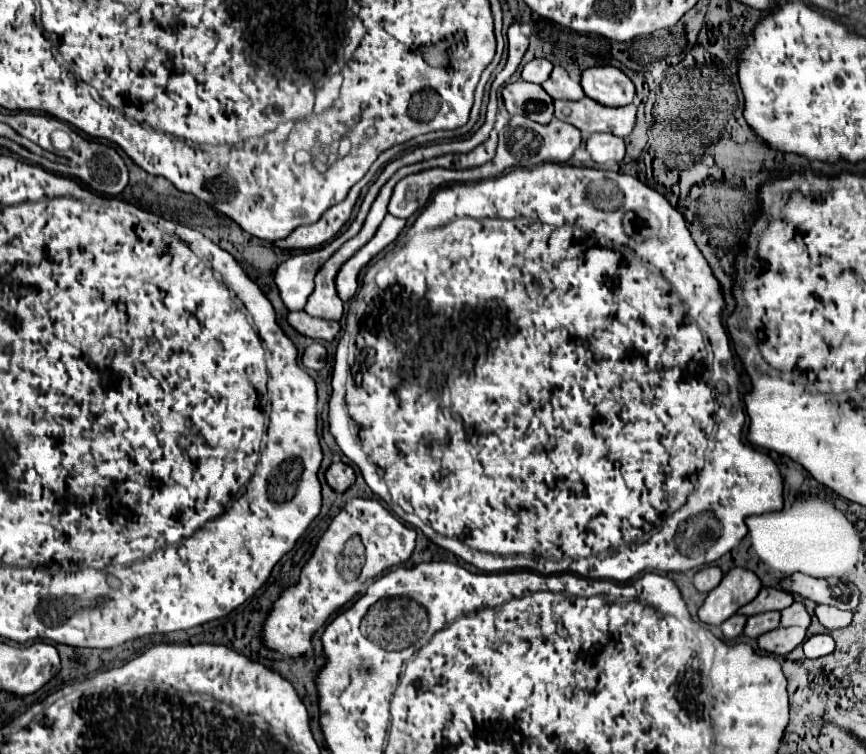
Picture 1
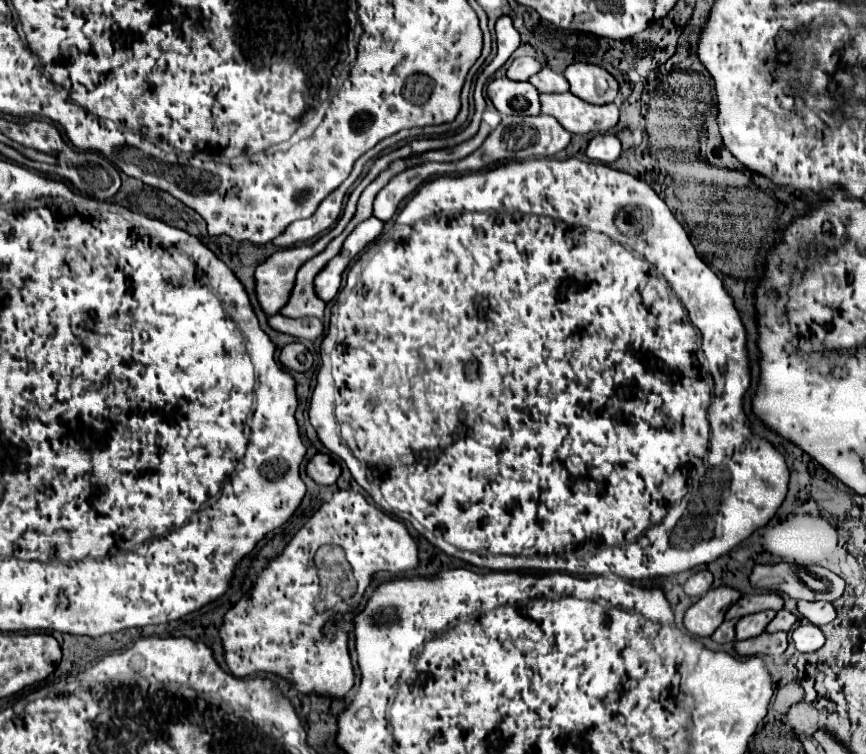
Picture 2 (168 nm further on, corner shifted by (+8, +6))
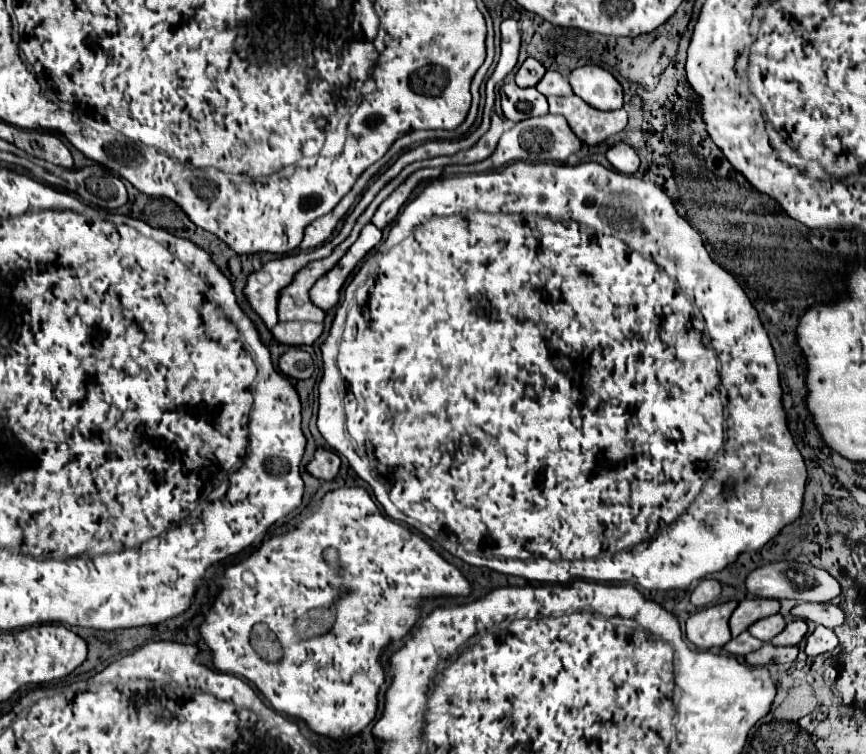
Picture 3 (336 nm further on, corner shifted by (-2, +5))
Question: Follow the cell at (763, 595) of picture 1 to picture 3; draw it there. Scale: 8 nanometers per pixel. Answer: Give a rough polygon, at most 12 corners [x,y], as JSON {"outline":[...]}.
{"outline":[[744,599],[730,617],[732,637],[776,615],[774,599]]}

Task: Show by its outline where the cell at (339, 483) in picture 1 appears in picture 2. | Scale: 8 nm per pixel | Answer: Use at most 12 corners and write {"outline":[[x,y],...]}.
{"outline":[[318,452],[306,466],[308,476],[330,486],[340,476],[336,458]]}

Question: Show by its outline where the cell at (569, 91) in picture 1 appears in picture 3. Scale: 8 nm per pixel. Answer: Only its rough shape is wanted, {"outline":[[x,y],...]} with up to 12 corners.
{"outline":[[548,71],[536,89],[550,95],[572,95],[558,71]]}

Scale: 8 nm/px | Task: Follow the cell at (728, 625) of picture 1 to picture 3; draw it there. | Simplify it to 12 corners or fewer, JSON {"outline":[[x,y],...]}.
{"outline":[[748,631],[724,649],[730,655],[748,655],[764,643]]}

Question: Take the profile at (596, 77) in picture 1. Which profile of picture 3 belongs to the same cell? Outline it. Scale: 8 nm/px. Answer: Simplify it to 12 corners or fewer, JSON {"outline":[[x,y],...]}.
{"outline":[[598,65],[574,69],[568,81],[600,111],[624,103],[622,85]]}

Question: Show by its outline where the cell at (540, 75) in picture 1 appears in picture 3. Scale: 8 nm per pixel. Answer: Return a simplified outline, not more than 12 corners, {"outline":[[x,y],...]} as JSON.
{"outline":[[526,59],[516,71],[518,87],[534,87],[546,69],[540,61]]}

